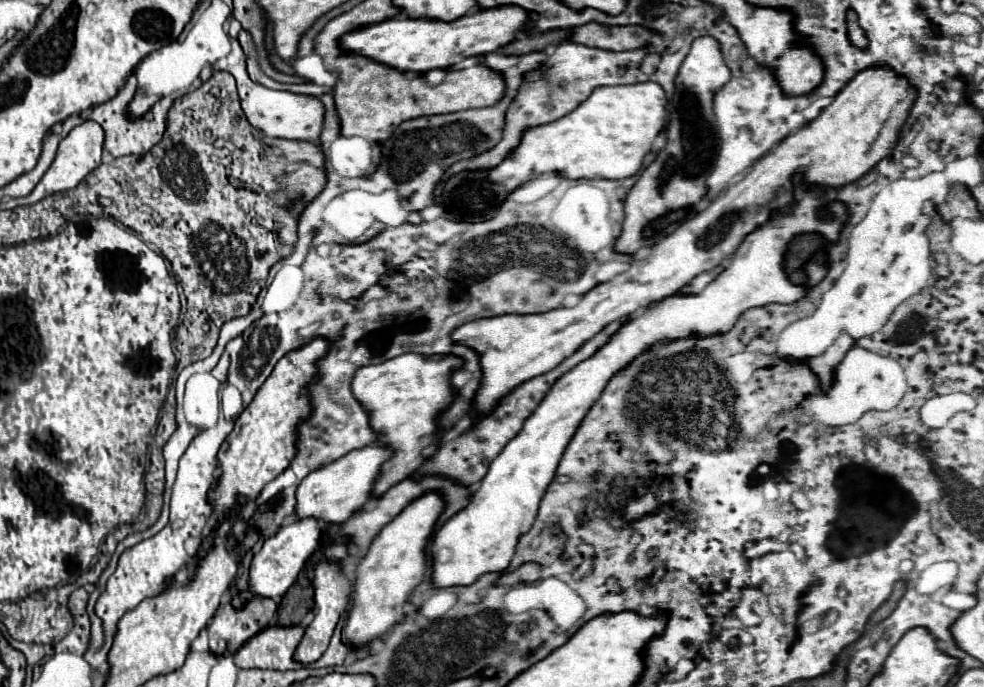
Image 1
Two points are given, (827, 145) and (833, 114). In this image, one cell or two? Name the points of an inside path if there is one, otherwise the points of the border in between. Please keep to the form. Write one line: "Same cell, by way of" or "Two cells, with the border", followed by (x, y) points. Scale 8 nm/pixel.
Same cell, by way of (842, 128)

